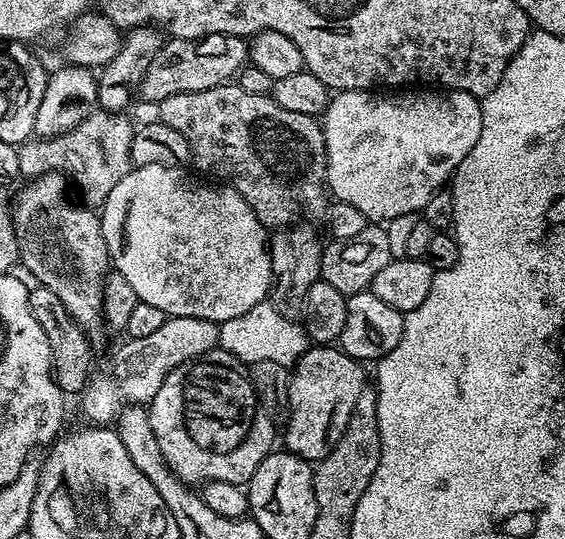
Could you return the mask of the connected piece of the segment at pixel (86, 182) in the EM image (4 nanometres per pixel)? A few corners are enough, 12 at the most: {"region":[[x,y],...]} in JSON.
{"region":[[95,112],[21,143],[22,174],[57,172],[101,207],[132,169],[135,123]]}

